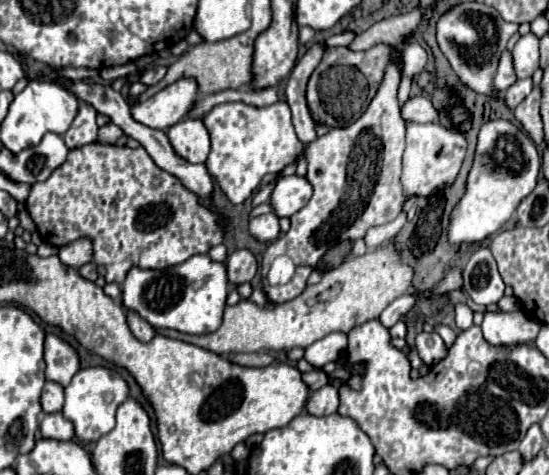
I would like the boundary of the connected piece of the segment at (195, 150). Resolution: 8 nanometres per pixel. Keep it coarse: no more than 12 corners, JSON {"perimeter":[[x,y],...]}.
{"perimeter":[[181,119],[167,129],[175,155],[203,163],[209,133],[201,119]]}

